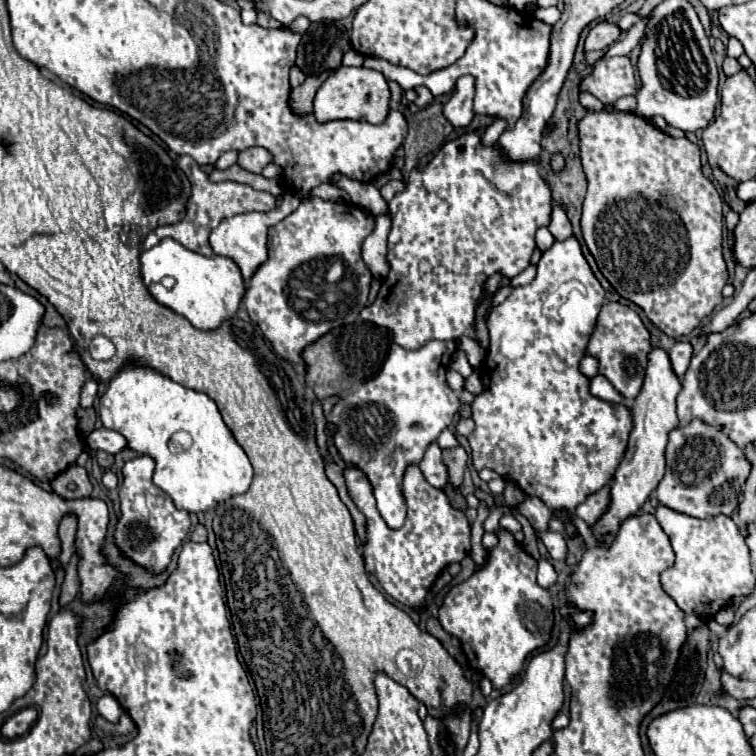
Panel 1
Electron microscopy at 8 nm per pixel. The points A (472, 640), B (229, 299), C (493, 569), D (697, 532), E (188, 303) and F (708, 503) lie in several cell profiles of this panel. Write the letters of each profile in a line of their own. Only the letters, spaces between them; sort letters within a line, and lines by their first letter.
A C
B E
D
F

